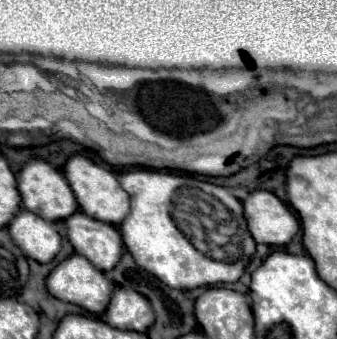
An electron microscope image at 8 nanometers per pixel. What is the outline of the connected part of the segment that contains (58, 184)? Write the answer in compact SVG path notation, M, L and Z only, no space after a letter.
M30 160L18 174L18 190L22 196L22 204L26 210L32 210L34 214L38 214L40 218L48 220L48 222L56 222L56 220L66 220L68 216L72 216L78 210L76 198L72 194L72 188L68 186L64 174L50 166L46 160Z

